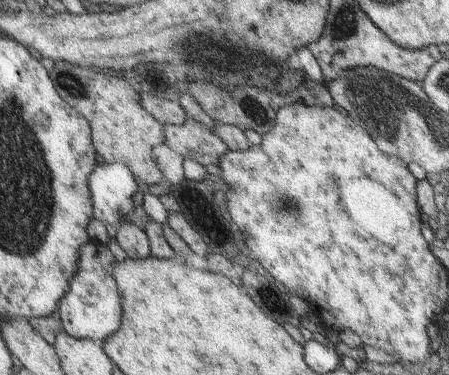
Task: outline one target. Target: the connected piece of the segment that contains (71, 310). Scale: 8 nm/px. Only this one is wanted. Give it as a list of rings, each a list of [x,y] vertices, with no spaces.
[[[94,240],[85,243],[79,249],[78,269],[68,282],[68,291],[57,305],[63,331],[70,337],[102,342],[118,329],[121,319],[121,298],[110,273],[114,261],[106,243]]]

